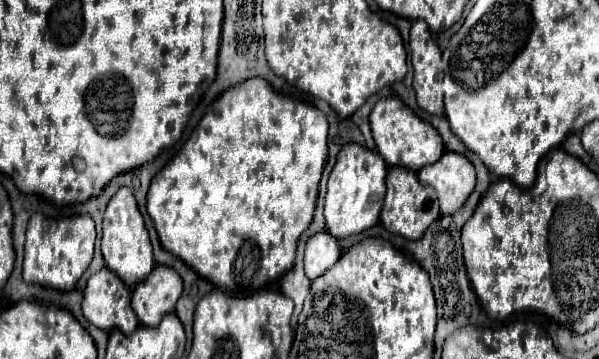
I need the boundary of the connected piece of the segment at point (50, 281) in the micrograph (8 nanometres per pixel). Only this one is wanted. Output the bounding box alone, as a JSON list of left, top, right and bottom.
[23,213,95,291]

